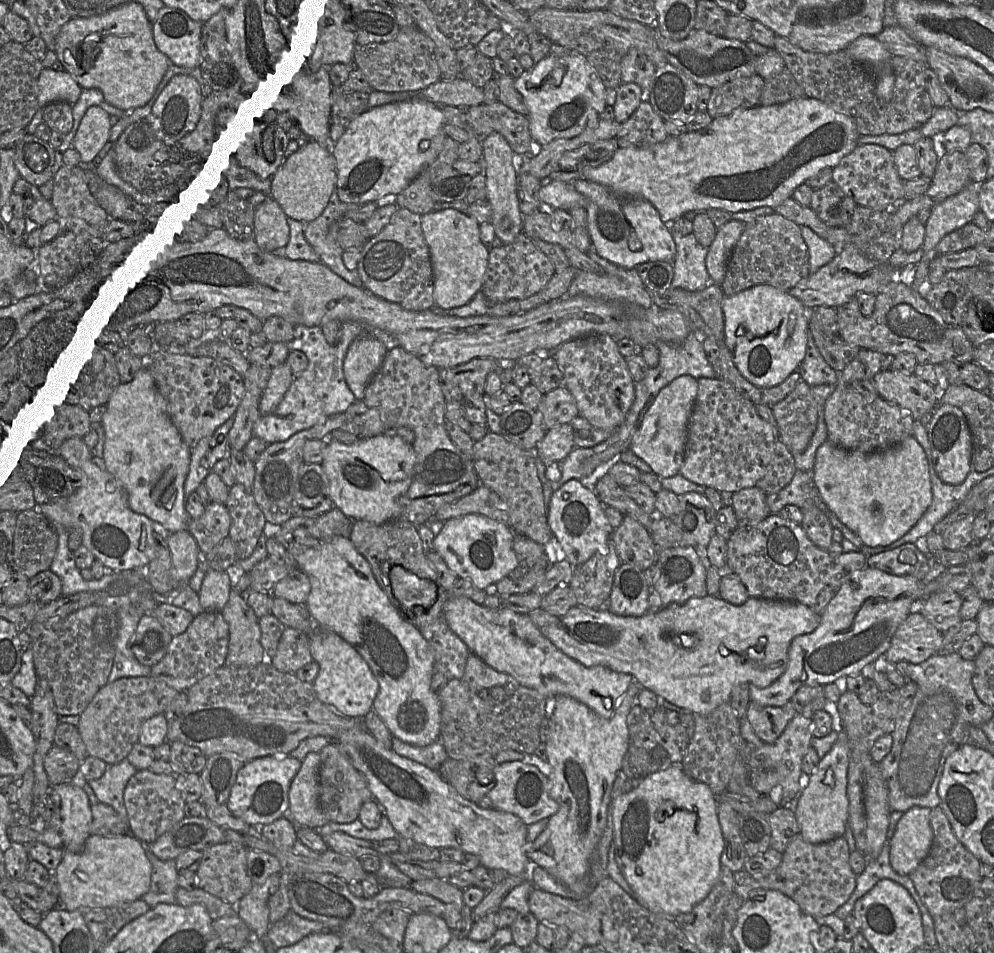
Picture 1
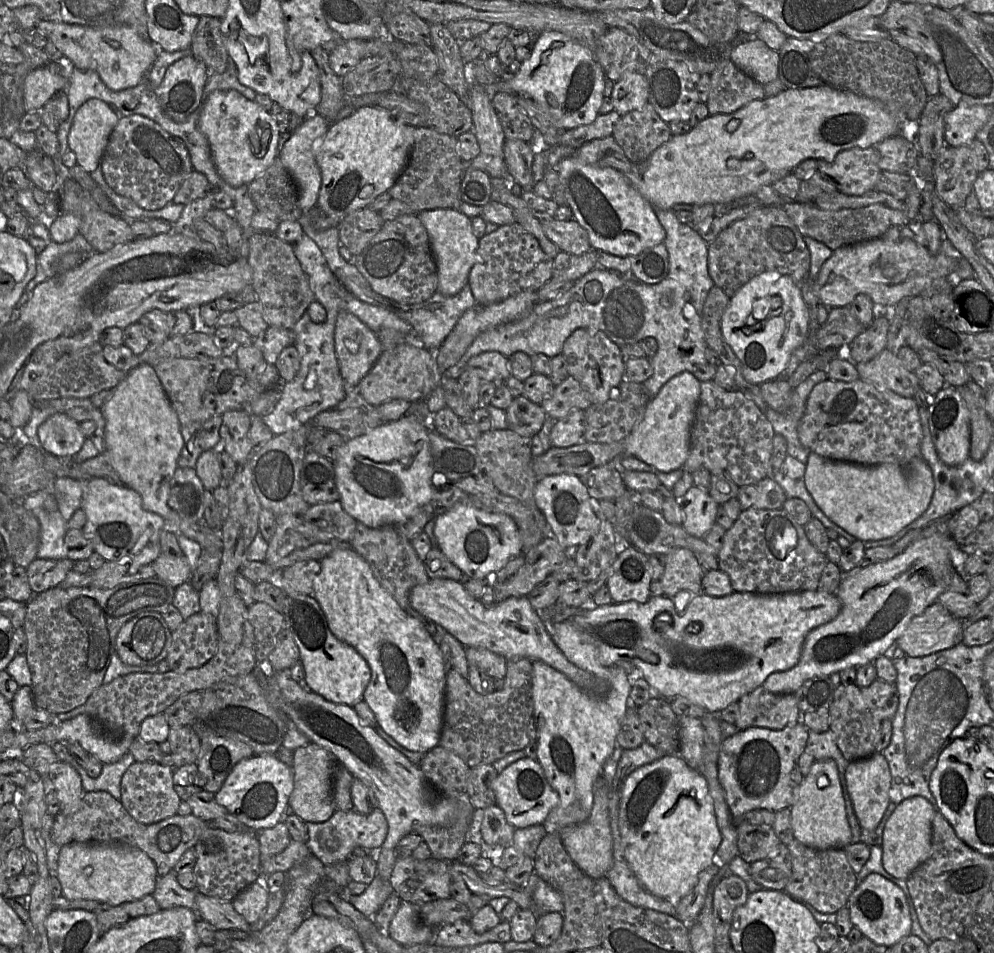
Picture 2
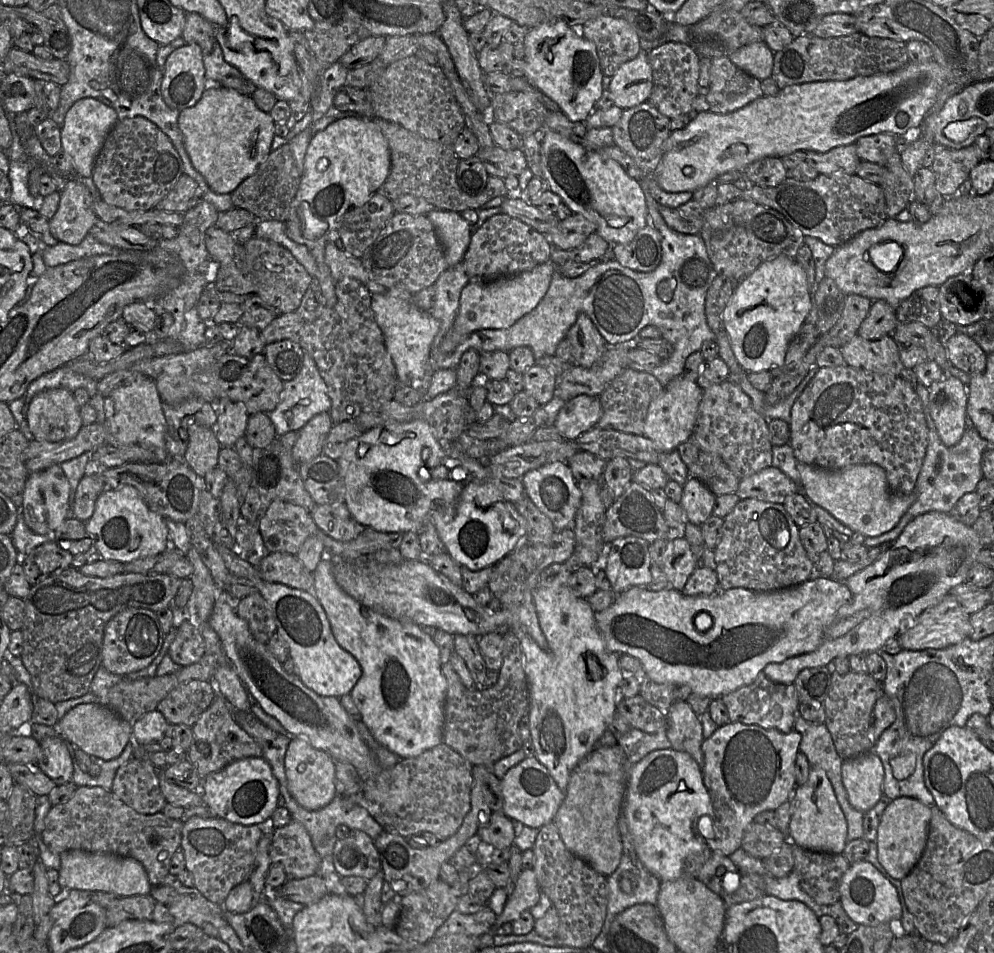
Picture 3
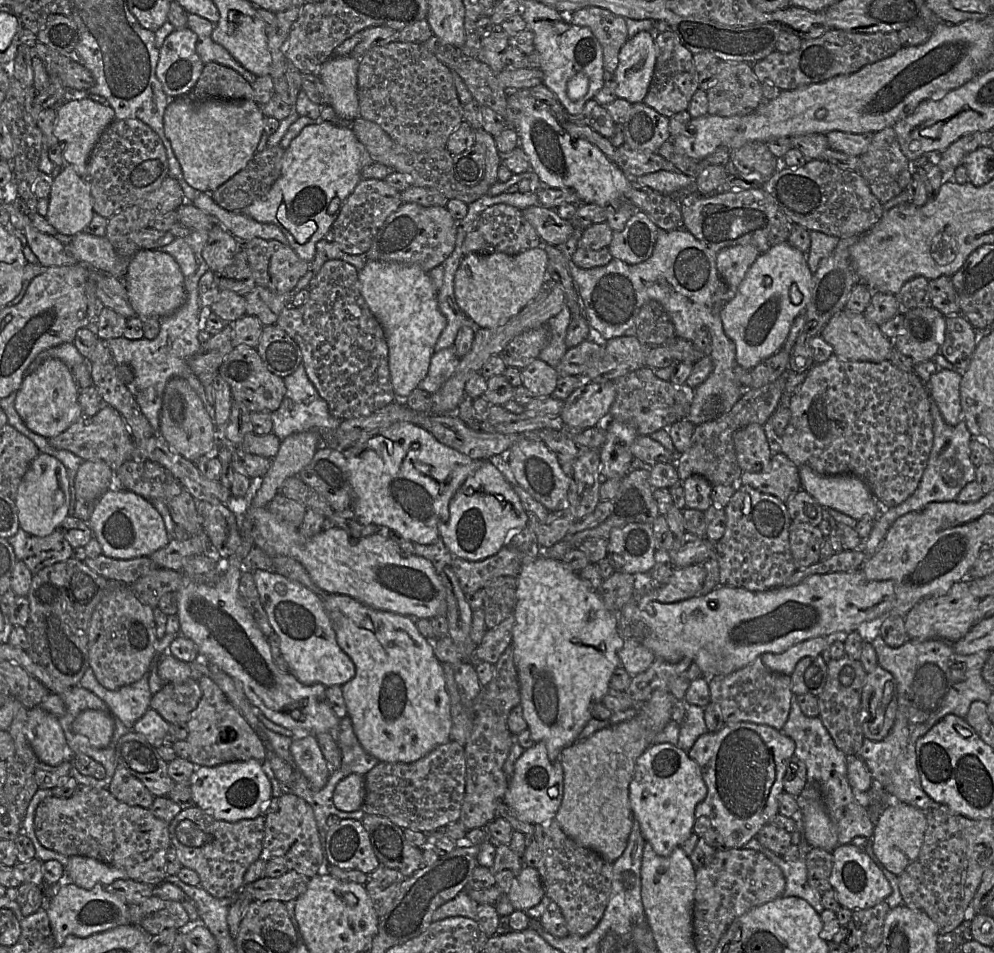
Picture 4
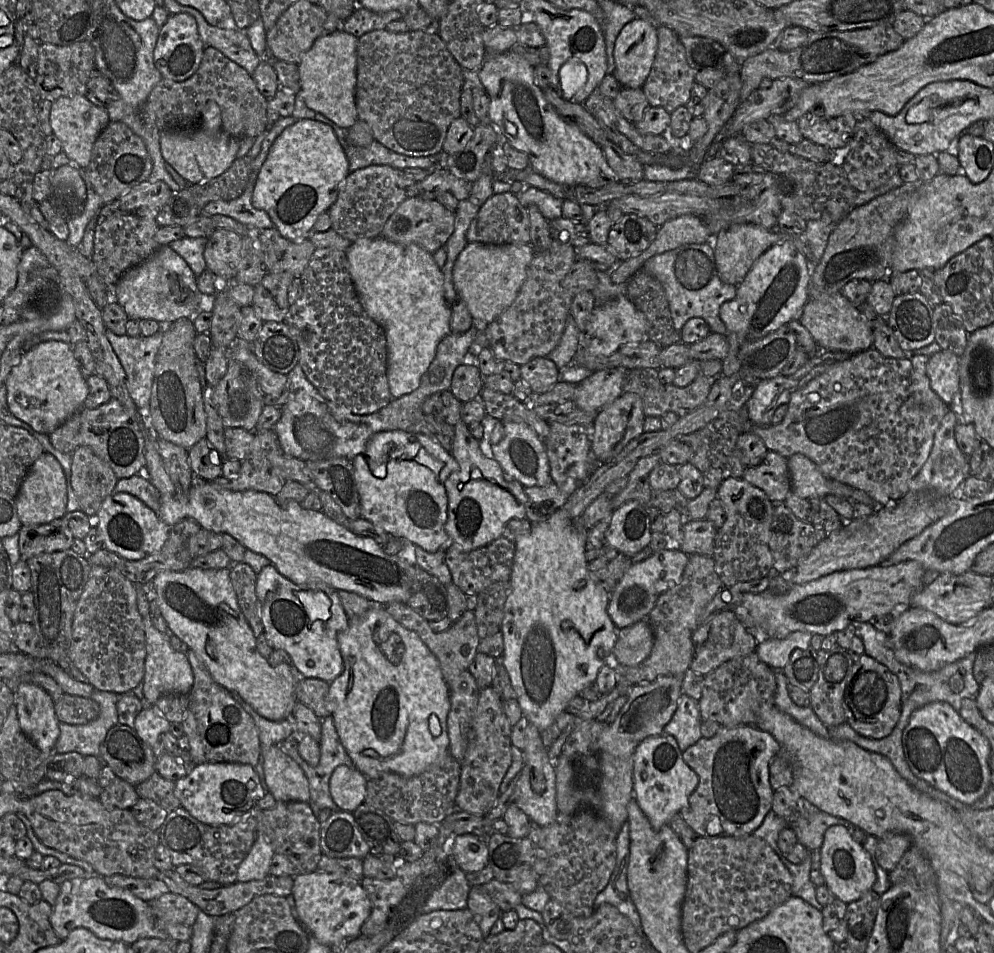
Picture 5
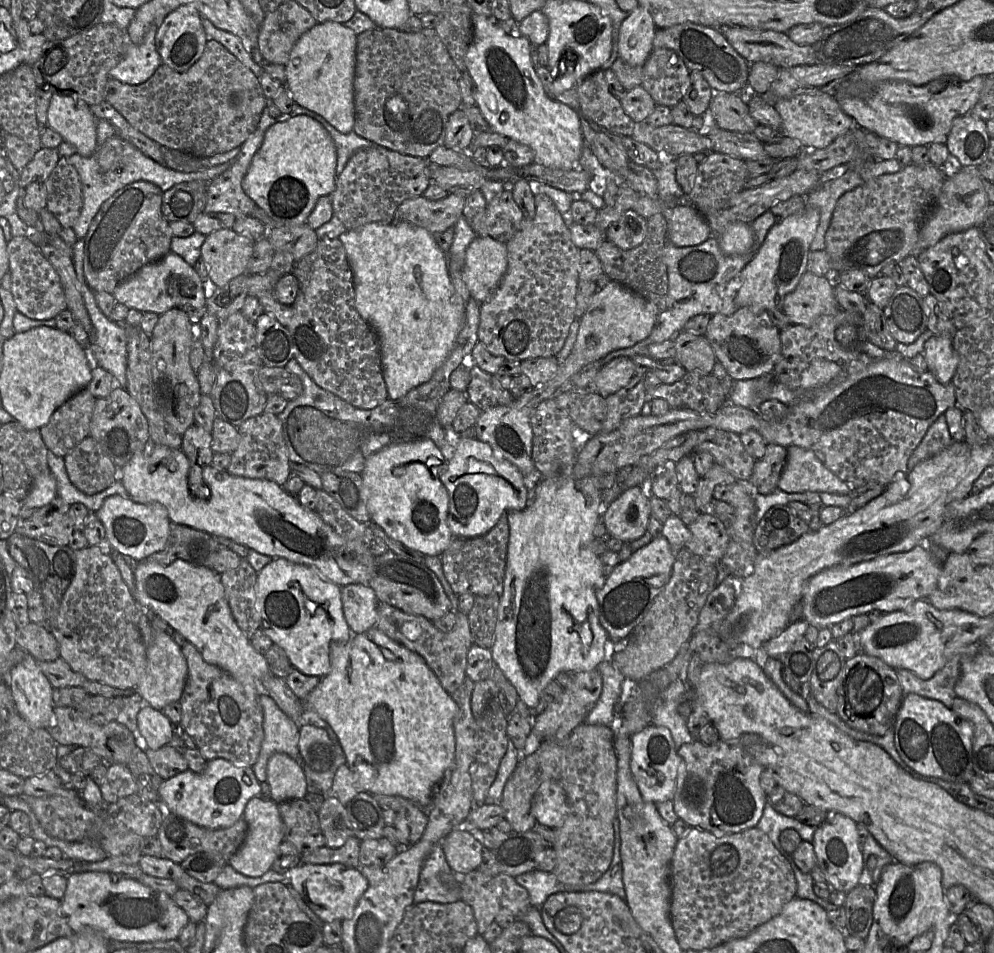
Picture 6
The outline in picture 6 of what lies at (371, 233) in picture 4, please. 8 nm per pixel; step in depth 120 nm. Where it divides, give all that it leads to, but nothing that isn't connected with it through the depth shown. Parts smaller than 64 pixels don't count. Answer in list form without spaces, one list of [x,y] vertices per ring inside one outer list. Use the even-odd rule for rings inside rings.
[[[379,145],[355,152],[337,177],[336,188],[330,195],[333,215],[347,230],[358,229],[369,223],[392,223],[398,206],[405,200],[423,195],[429,186],[428,160]]]

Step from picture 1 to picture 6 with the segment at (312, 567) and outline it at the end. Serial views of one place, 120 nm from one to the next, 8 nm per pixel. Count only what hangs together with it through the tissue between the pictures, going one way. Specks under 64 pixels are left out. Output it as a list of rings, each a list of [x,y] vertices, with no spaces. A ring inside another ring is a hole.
[[[375,627],[362,634],[352,633],[352,638],[348,642],[333,642],[331,644],[331,666],[330,673],[321,679],[318,686],[307,696],[303,704],[307,710],[317,713],[335,733],[345,753],[346,765],[357,775],[361,792],[401,796],[419,807],[430,807],[433,801],[433,793],[443,779],[444,773],[455,754],[453,721],[456,715],[456,703],[451,695],[442,687],[436,675],[420,655],[389,638]]]

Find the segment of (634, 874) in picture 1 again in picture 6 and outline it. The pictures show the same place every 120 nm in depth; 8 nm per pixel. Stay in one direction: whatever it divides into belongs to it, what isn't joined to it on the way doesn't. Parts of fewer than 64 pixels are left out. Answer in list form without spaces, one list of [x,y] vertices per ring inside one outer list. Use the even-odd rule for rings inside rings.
[[[650,724],[630,738],[630,770],[644,800],[652,803],[672,801],[682,759],[678,756],[670,731]]]

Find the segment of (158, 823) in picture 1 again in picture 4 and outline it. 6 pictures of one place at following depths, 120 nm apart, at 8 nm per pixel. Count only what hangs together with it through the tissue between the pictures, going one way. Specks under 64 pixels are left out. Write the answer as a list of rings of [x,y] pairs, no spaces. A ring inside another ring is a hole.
[[[117,766],[108,791],[128,806],[145,809],[151,807],[155,798],[138,778],[121,766]]]

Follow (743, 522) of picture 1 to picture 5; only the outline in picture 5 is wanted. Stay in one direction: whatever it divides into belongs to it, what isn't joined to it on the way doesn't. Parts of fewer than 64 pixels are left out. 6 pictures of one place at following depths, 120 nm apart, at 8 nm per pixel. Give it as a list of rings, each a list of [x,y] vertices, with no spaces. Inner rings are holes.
[[[773,451],[767,452],[759,466],[746,468],[742,478],[764,491],[773,503],[785,503],[792,492],[788,459]]]

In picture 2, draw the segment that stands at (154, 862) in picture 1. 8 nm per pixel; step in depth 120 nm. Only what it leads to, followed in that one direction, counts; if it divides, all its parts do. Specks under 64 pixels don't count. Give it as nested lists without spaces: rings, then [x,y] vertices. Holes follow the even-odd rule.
[[[172,870],[165,876],[157,875],[155,890],[152,896],[160,910],[185,907],[196,911],[196,893],[196,890],[182,888],[177,882],[177,873]]]

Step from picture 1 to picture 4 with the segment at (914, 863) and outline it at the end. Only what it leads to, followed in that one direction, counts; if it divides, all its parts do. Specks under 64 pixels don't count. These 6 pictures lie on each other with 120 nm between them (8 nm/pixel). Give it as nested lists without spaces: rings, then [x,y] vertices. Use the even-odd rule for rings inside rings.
[[[892,801],[886,806],[874,826],[872,839],[873,852],[887,871],[899,876],[917,859],[923,845],[926,827],[926,812],[897,801]]]

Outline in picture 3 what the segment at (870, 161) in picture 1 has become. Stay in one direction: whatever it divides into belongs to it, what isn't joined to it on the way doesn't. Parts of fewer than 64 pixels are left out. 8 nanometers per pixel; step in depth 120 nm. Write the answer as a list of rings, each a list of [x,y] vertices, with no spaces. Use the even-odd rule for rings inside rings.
[[[855,144],[837,146],[824,153],[806,151],[805,158],[806,163],[823,175],[853,175],[860,161]]]

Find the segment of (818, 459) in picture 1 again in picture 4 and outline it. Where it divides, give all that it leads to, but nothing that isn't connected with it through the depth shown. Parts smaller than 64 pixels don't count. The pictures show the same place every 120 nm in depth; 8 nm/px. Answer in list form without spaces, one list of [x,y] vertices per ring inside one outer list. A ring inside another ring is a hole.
[[[806,465],[798,467],[802,489],[809,493],[822,507],[838,510],[855,520],[875,520],[882,512],[882,506],[876,500],[863,479],[852,474],[820,475]]]

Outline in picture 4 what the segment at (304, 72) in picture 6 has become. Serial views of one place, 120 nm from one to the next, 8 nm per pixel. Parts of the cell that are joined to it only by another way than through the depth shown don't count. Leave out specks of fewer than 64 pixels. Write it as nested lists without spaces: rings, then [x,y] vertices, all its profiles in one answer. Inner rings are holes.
[[[348,55],[330,58],[319,71],[330,106],[339,117],[347,120],[355,120],[360,116],[357,96],[358,67],[359,60]]]

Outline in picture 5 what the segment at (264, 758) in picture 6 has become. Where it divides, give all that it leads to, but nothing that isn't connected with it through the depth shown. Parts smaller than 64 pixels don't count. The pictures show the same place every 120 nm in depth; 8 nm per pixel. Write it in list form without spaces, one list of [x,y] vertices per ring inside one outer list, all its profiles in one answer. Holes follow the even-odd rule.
[[[231,692],[231,694],[243,709],[252,717],[258,728],[261,755],[254,768],[266,793],[268,792],[268,787],[263,773],[264,754],[271,746],[280,745],[282,741],[289,738],[296,731],[296,726],[293,723],[292,718],[287,718],[281,721],[268,720],[259,715],[252,706],[242,699],[236,692]]]

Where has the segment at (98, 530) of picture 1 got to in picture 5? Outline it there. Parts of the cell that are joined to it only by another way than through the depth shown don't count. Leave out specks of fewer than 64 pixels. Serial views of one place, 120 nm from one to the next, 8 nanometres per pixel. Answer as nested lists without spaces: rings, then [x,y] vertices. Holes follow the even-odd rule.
[[[63,341],[39,342],[27,349],[5,379],[7,406],[34,431],[49,435],[83,408],[88,395],[87,378],[75,359],[73,345]],[[128,493],[108,495],[96,513],[104,549],[127,560],[141,560],[158,553],[168,540],[169,526],[144,502]]]

